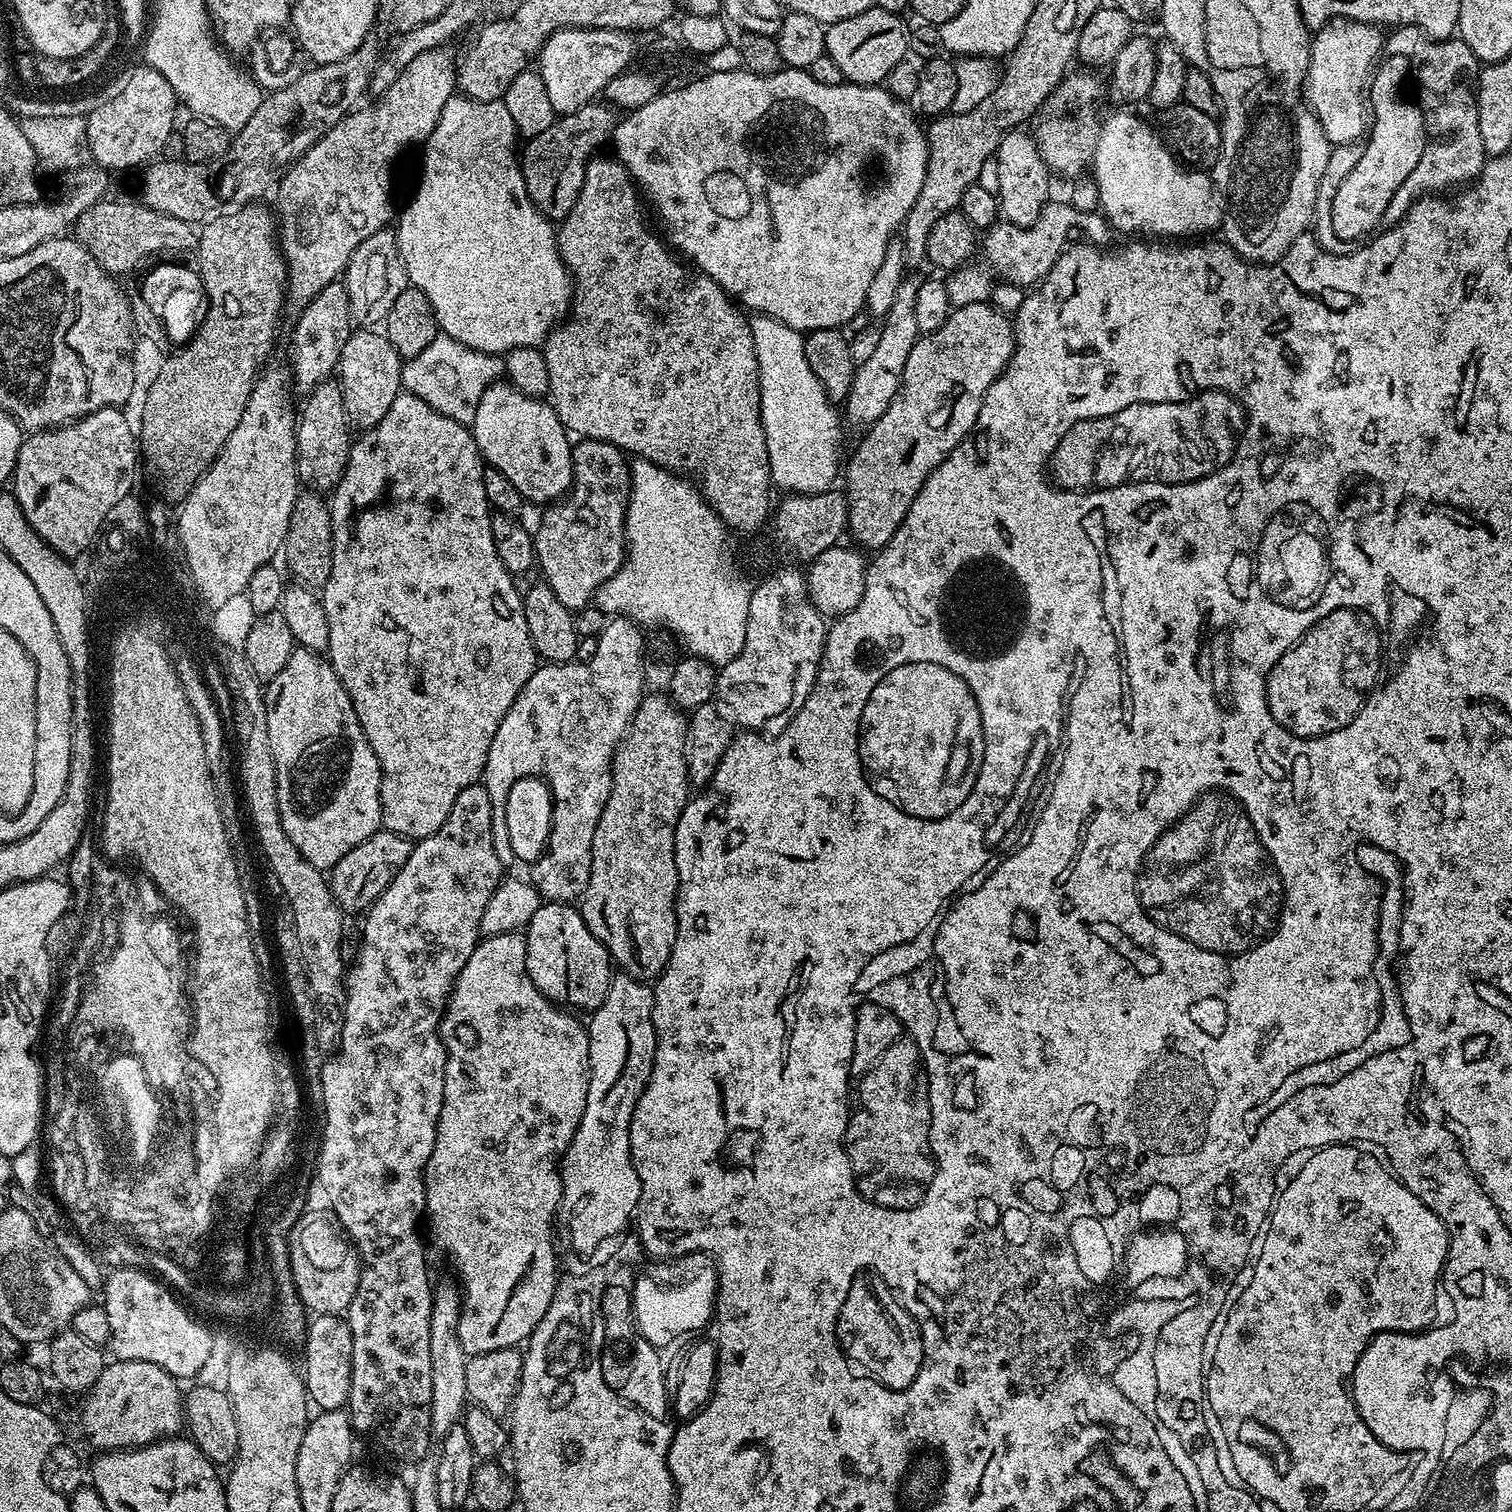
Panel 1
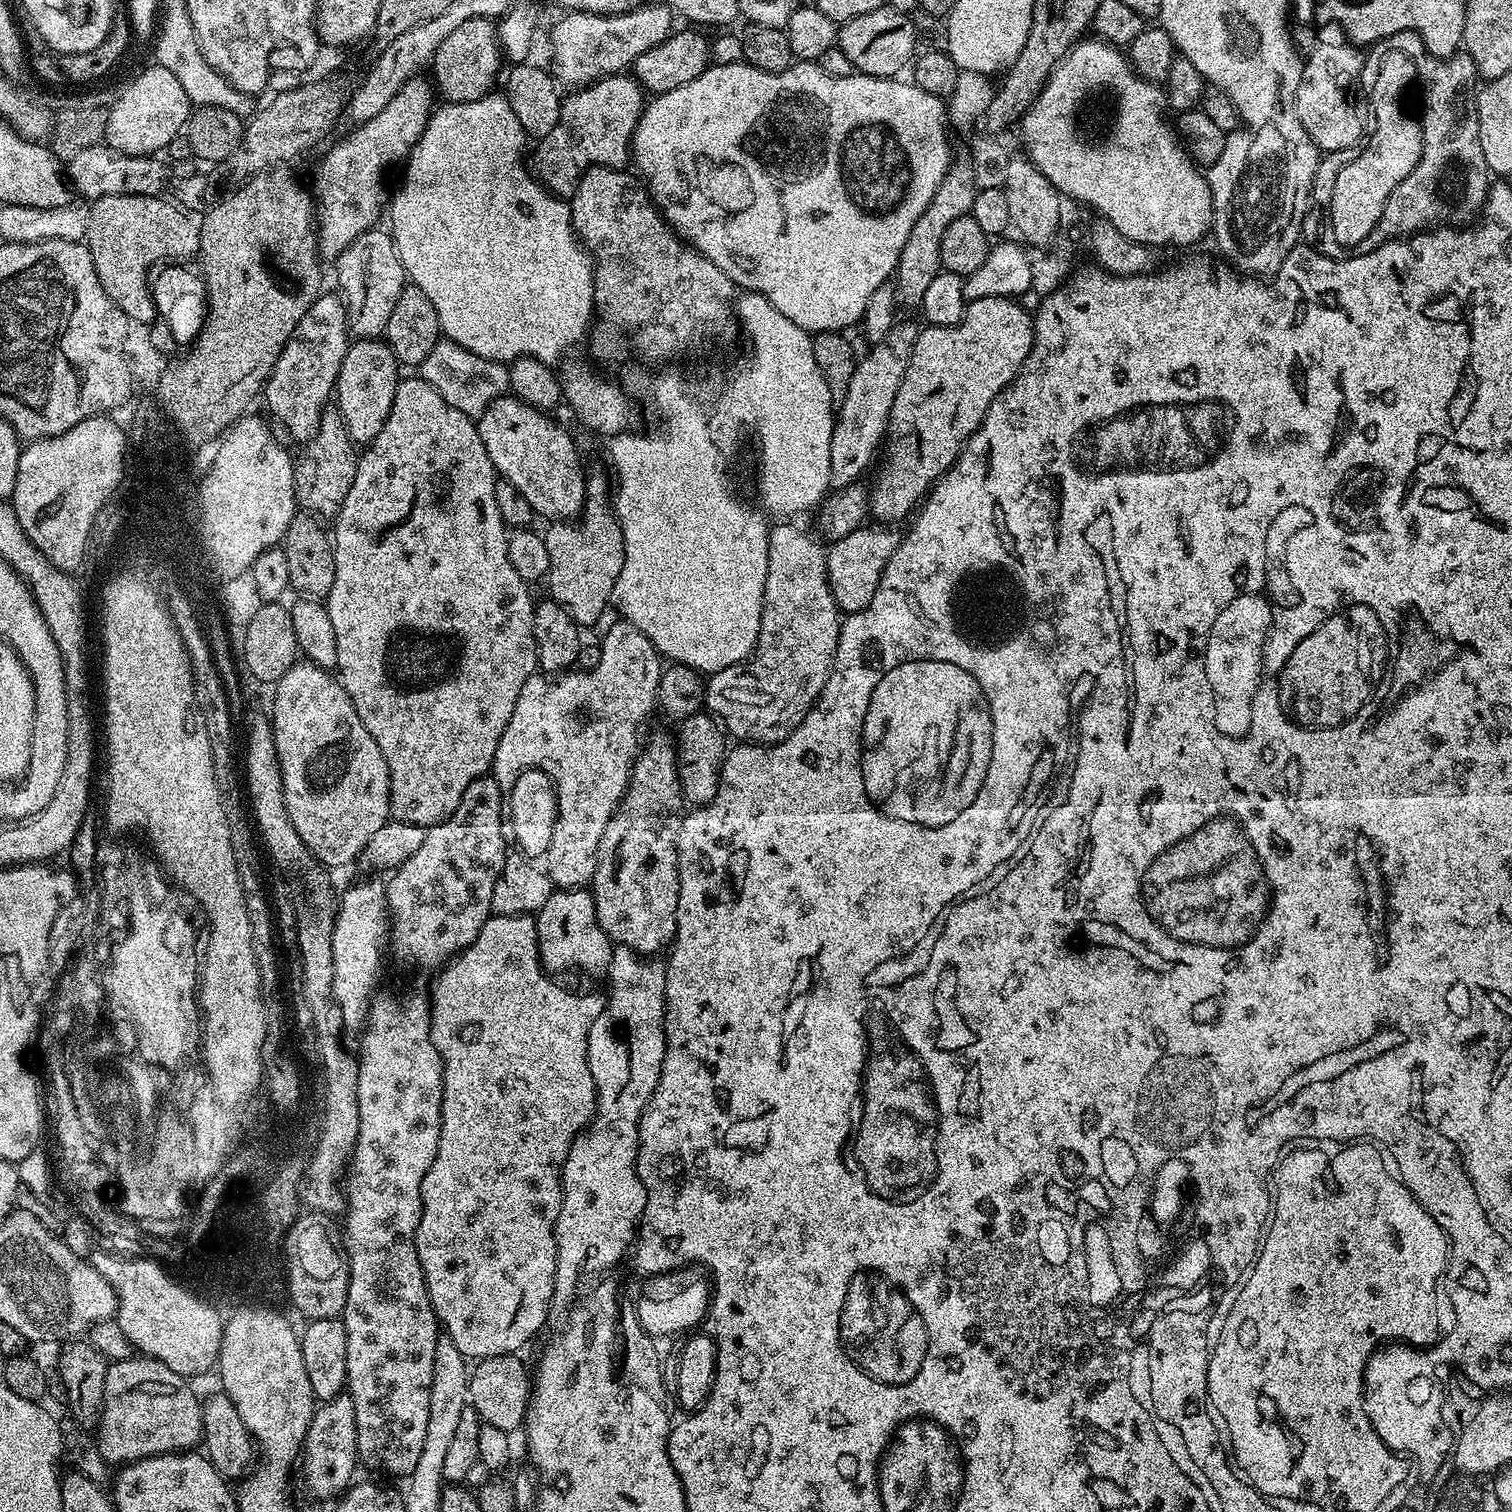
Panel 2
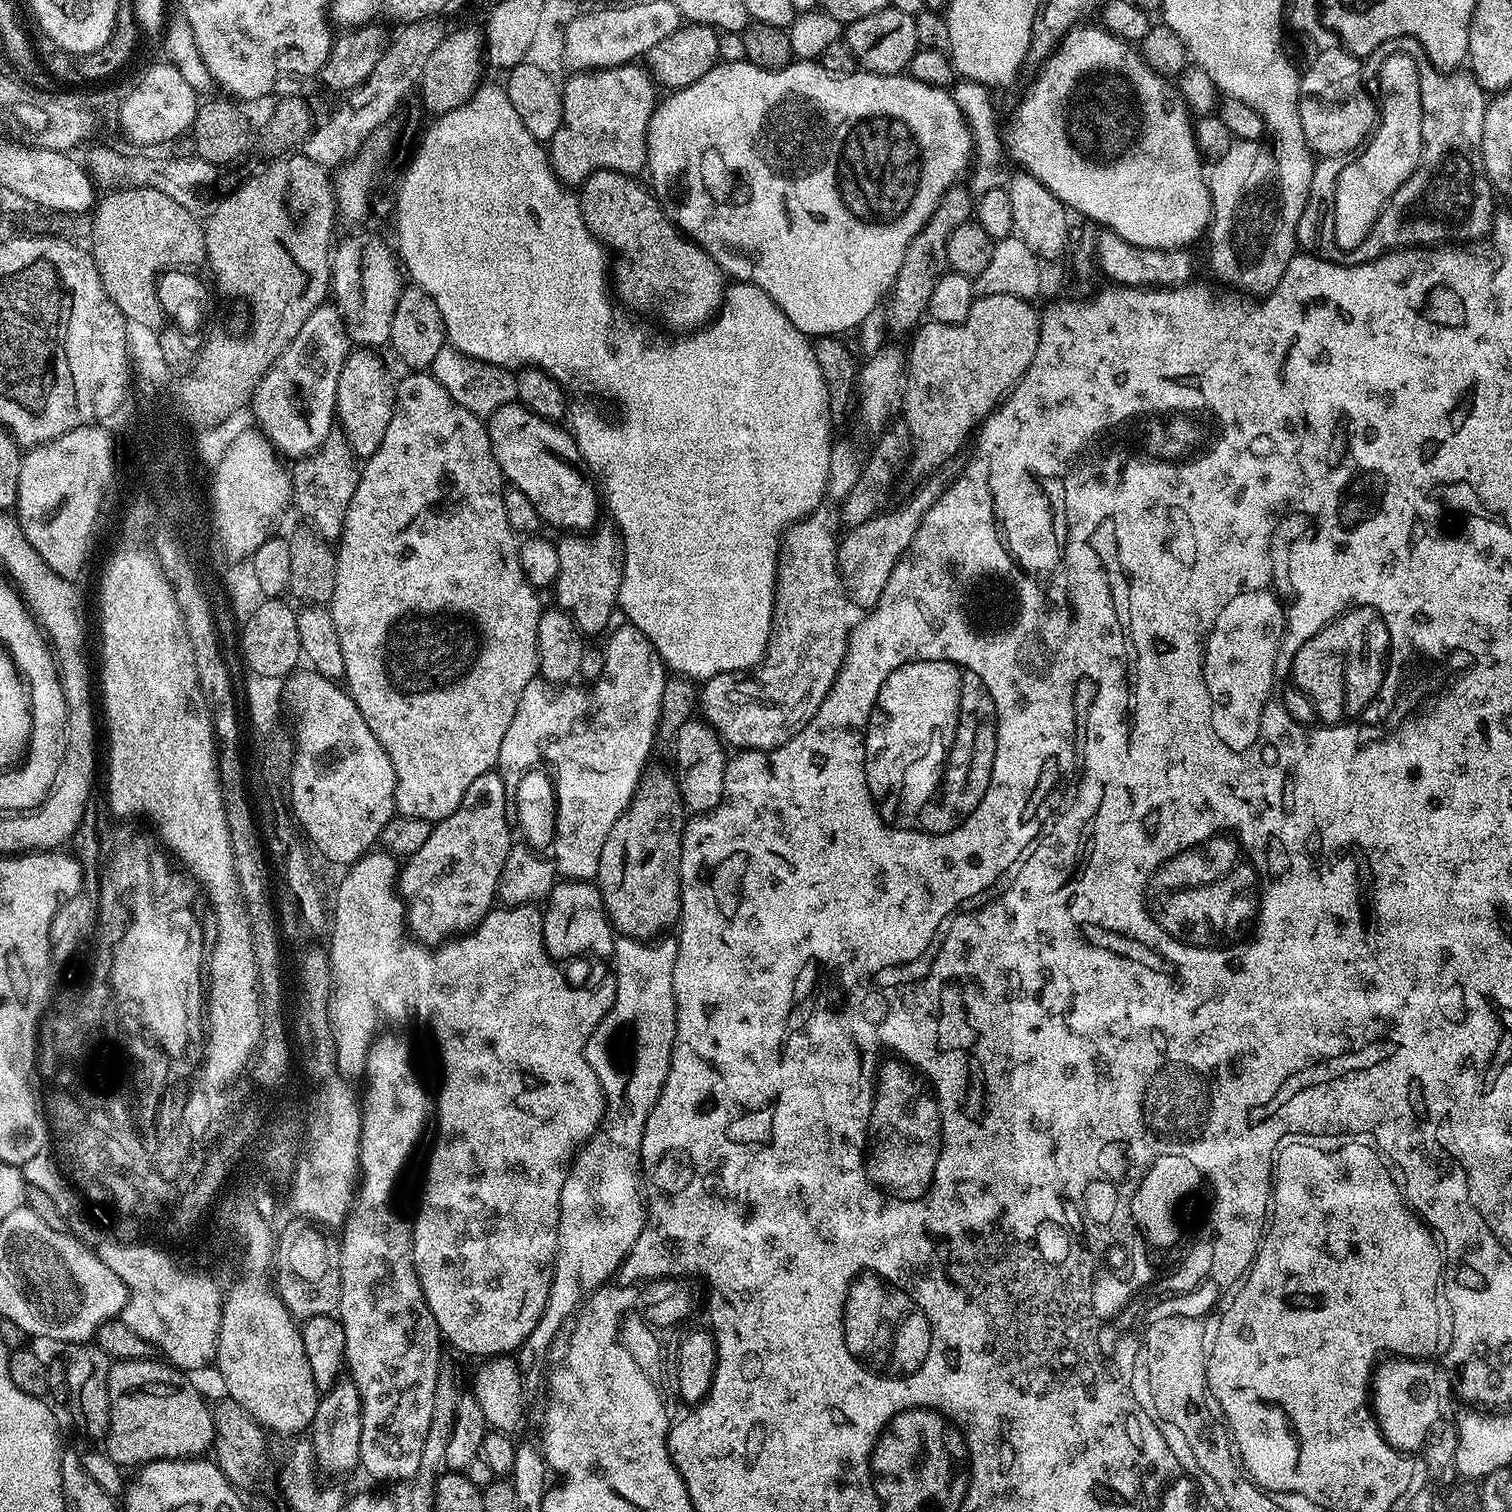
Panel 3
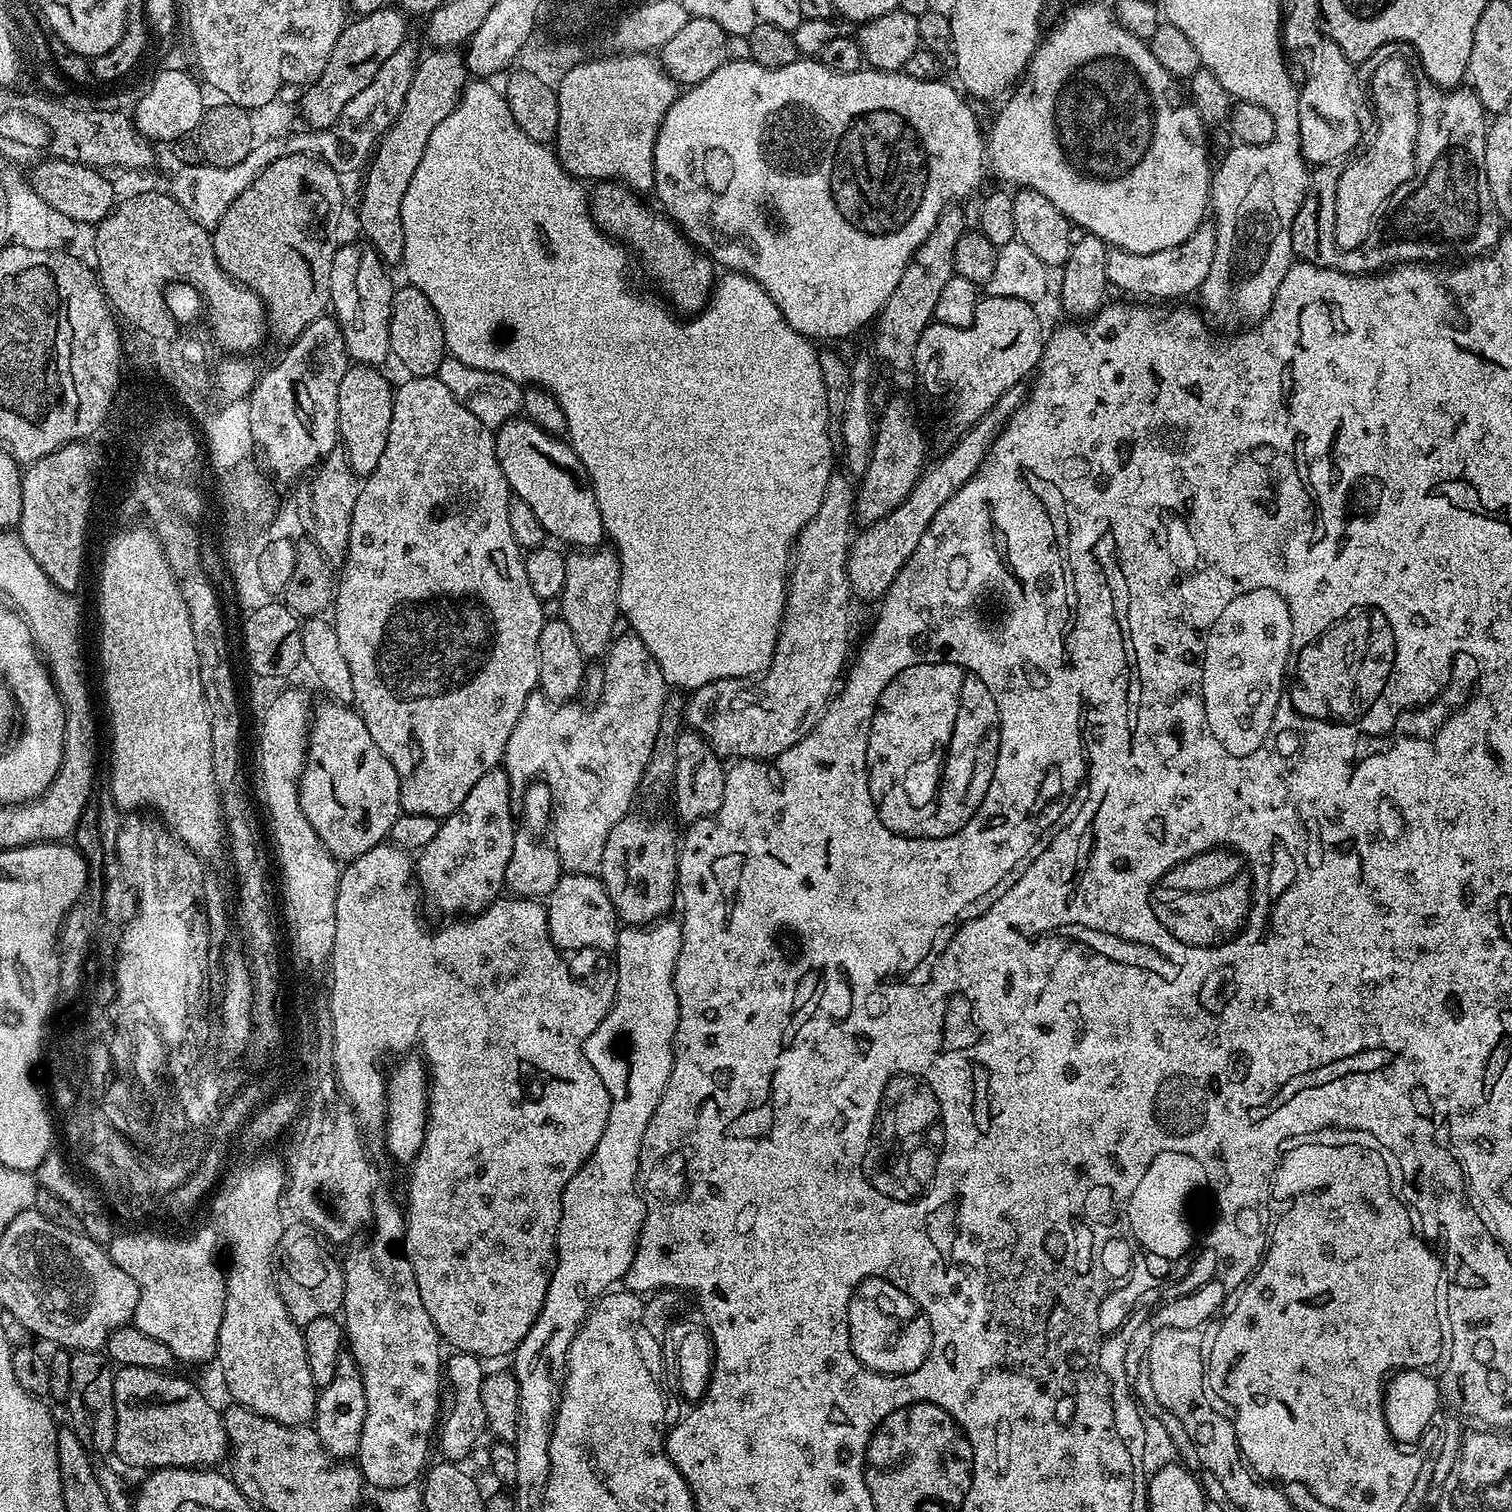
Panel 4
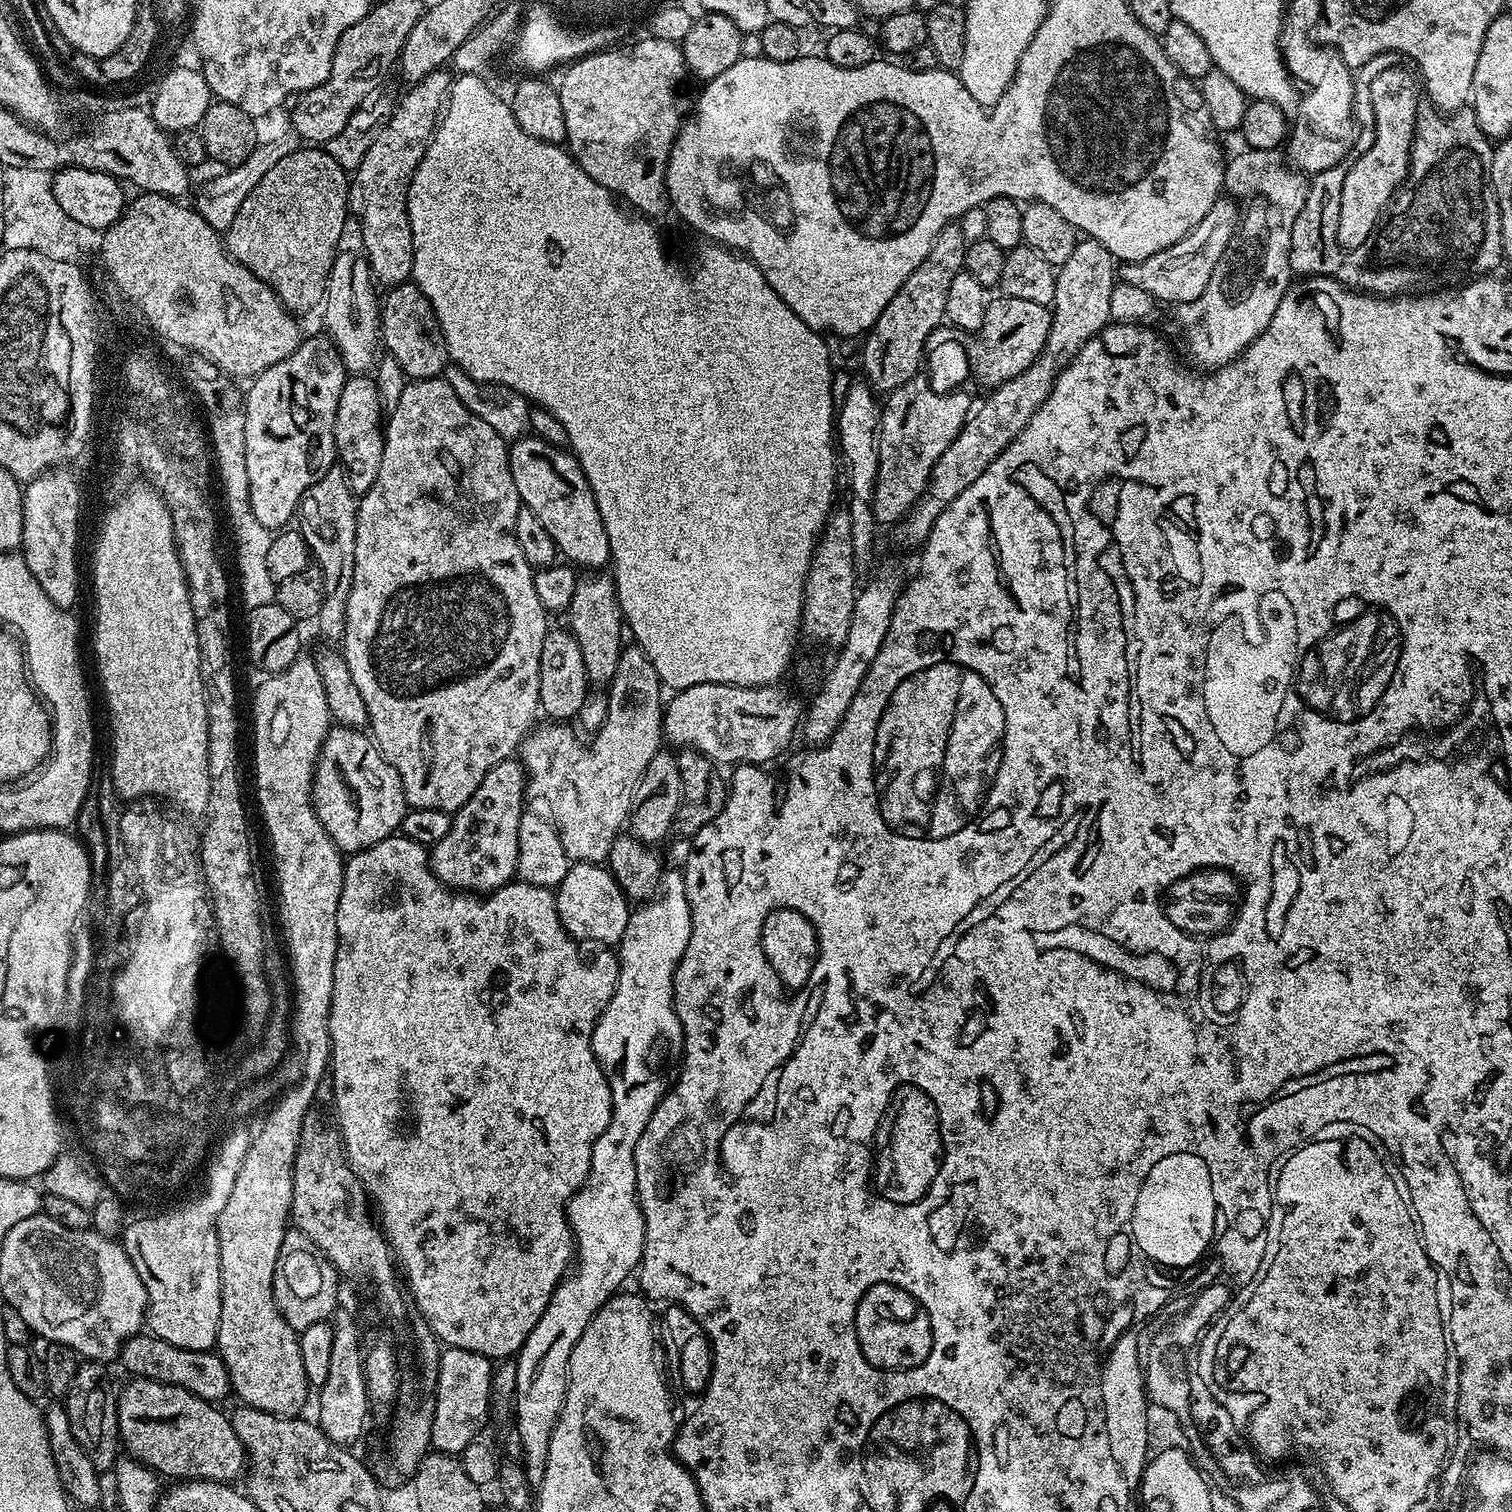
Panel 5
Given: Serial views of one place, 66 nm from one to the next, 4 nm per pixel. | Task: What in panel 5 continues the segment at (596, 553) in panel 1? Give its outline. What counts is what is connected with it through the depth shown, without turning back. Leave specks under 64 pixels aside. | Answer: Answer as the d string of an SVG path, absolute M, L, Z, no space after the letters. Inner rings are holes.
M611 575L593 576L596 576L593 580L577 579L574 596L570 598L570 606L566 610L569 624L567 627L582 650L582 662L588 671L589 681L596 686L607 686L612 683L620 661L622 651L620 639L626 636L626 625L620 614L620 603Z

